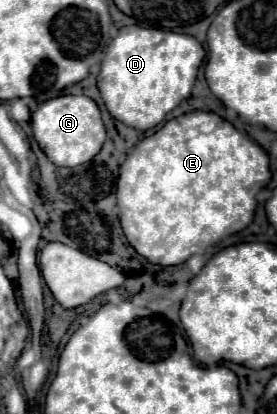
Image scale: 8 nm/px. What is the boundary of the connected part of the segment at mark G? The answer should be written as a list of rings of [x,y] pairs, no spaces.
[[[60,95],[36,107],[30,119],[38,147],[56,167],[78,167],[94,159],[106,139],[106,129],[98,105],[86,95]]]

